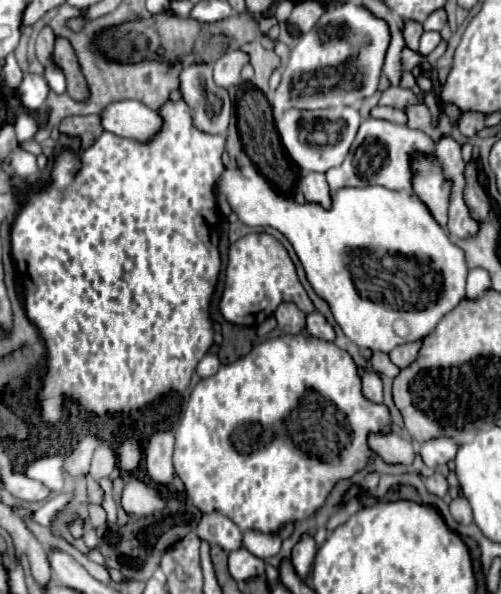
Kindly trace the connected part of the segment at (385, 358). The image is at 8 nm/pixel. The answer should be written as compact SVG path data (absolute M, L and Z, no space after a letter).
M375 351L369 363L371 363L371 367L373 367L377 373L387 375L387 377L391 377L391 379L395 379L395 377L399 375L399 371L401 371L397 365L391 363L389 355L387 355L387 353L381 353L381 351Z

